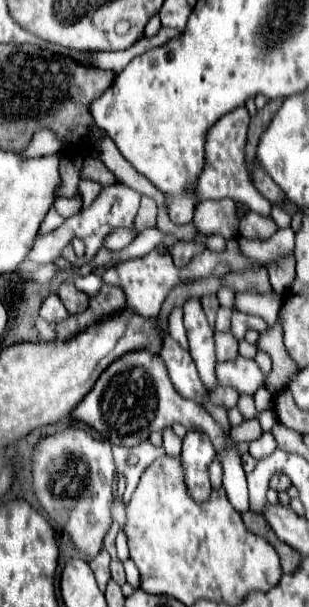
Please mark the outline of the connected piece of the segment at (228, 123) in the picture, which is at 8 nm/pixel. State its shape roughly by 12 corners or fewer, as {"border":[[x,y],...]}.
{"border":[[249,113],[221,117],[207,135],[199,199],[245,203],[269,215],[245,165]]}

